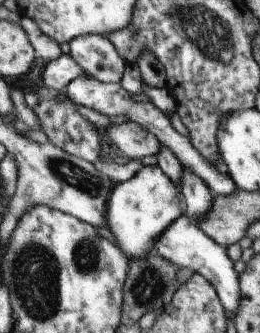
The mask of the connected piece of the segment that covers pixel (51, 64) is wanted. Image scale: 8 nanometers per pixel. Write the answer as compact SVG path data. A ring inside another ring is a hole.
M59 55L53 61L45 62L40 73L39 82L47 89L61 92L75 77L89 77L73 59L67 55Z

